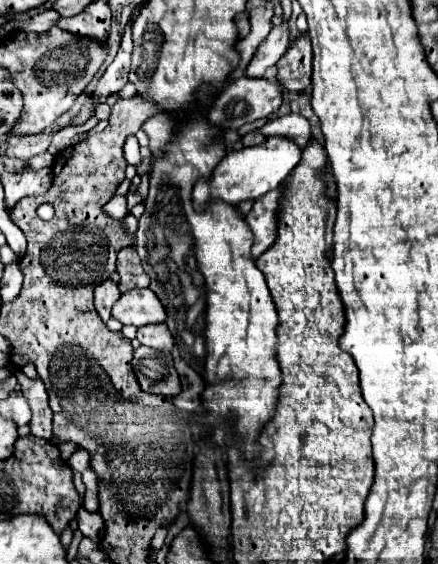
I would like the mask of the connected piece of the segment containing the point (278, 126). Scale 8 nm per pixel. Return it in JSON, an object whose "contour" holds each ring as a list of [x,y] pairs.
{"contour":[[[289,113],[289,115],[277,117],[275,121],[265,123],[261,127],[261,133],[267,137],[269,135],[289,135],[289,139],[293,139],[303,149],[311,139],[311,125],[303,115]]]}

